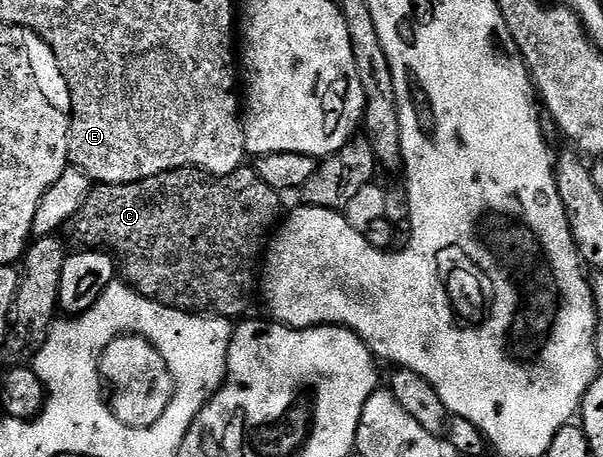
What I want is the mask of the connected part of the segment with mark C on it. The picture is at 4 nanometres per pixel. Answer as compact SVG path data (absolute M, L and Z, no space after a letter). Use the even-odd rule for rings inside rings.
M192 168L168 170L138 182L124 182L114 186L94 185L89 191L87 200L83 200L83 208L79 208L79 212L69 223L67 230L68 233L73 233L73 238L78 242L76 244L78 247L86 250L104 250L112 254L119 263L120 277L125 285L130 286L136 294L142 294L144 298L169 306L172 310L183 310L215 318L237 320L244 315L241 313L248 308L249 297L255 294L255 283L259 278L259 263L262 261L263 251L266 249L267 243L282 217L281 198L282 195L273 190L271 184L263 184L263 180L258 176L256 169L253 168L249 168L249 170L248 168L242 168L223 175L208 174L206 170Z

